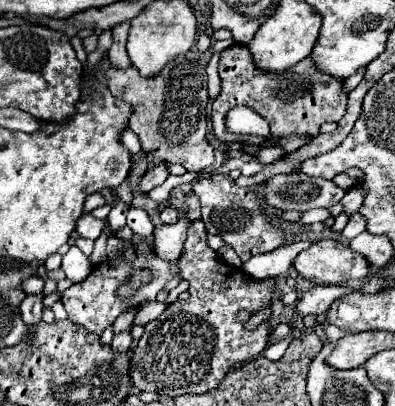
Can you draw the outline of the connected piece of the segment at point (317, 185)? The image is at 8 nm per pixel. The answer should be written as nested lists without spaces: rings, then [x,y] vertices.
[[[304,172],[280,174],[262,186],[262,200],[274,210],[292,210],[292,204],[298,212],[312,208],[330,208],[338,204],[344,194],[346,192],[332,180],[312,178]]]

